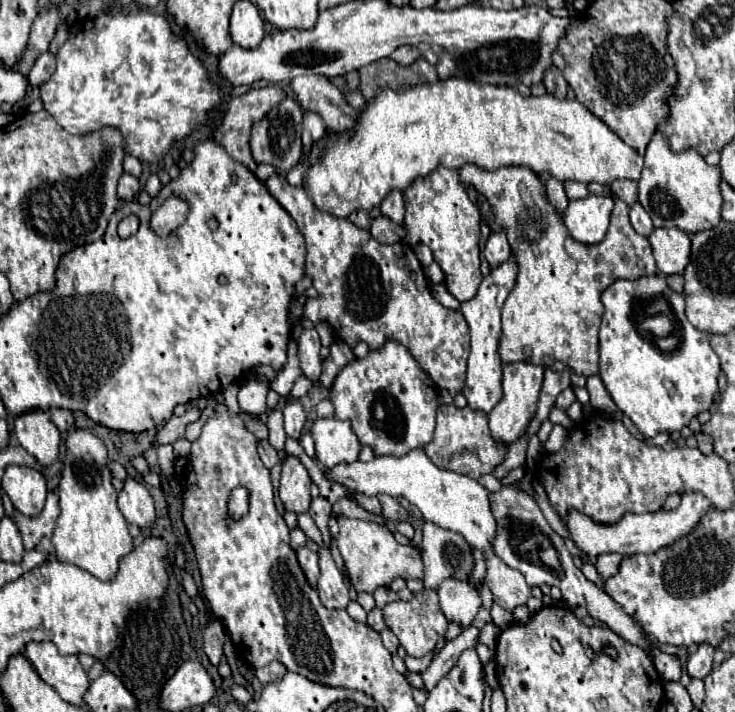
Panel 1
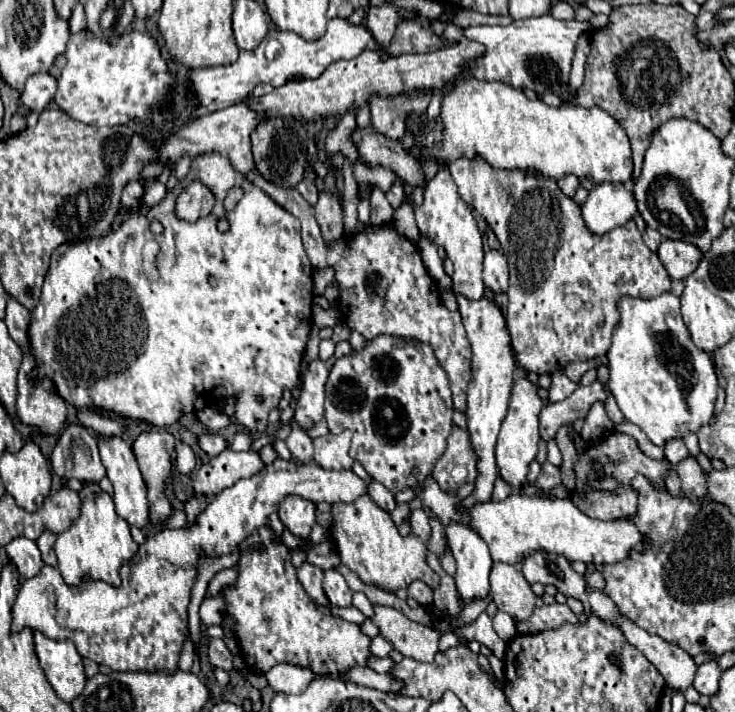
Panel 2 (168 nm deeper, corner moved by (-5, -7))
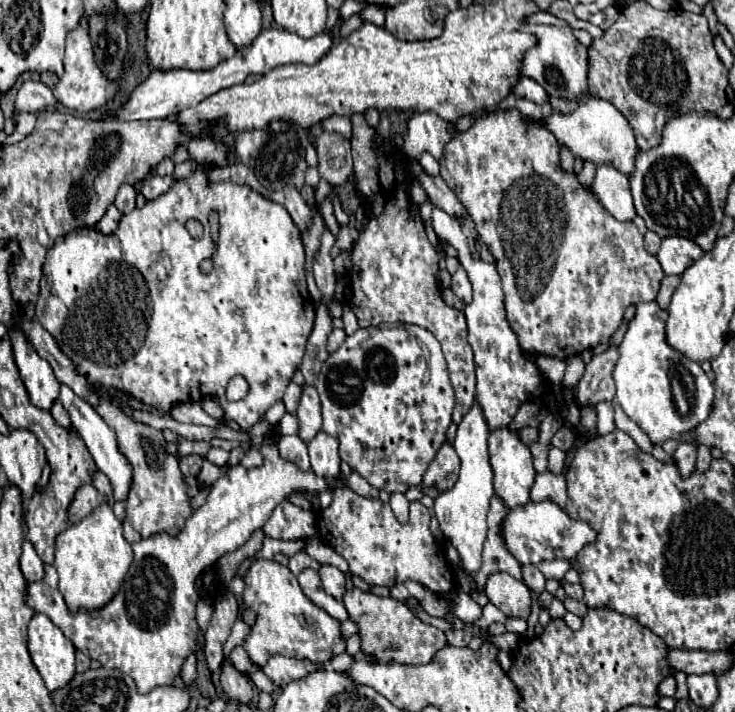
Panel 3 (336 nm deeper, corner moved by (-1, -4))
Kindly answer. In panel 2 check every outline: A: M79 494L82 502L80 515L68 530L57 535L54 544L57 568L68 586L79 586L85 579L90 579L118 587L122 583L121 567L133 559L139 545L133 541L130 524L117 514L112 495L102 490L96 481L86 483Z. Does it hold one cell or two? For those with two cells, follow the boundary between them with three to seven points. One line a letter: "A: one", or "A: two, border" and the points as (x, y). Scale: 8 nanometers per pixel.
A: one

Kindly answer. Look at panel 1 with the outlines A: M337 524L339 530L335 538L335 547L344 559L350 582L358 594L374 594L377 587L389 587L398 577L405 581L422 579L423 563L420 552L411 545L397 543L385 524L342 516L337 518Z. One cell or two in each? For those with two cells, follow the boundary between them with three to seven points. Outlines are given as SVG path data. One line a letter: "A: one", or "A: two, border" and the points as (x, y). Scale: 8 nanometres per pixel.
A: one

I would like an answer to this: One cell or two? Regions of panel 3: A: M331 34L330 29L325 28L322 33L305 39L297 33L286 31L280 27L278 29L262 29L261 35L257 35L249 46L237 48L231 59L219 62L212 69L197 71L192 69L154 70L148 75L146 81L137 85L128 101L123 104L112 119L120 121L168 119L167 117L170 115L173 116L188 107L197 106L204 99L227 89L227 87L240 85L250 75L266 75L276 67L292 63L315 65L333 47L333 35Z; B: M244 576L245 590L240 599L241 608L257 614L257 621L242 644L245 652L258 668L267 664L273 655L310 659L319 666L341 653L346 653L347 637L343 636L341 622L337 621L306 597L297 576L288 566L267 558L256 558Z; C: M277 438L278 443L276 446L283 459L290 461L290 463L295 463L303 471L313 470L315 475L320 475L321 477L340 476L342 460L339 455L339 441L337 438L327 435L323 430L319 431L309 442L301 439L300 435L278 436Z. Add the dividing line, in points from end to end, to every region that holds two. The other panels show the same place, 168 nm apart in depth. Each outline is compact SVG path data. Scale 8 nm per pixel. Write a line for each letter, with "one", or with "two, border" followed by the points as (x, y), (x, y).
A: one
B: one
C: two, border (308, 442), (307, 454), (311, 469)

